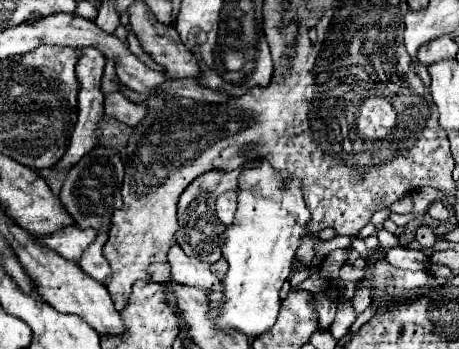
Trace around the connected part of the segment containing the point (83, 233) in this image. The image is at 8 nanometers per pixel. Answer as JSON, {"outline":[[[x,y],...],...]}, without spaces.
{"outline":[[[78,225],[72,227],[64,227],[62,231],[48,235],[48,237],[40,237],[40,241],[50,247],[52,251],[60,253],[62,257],[78,263],[84,249],[96,239],[96,231],[92,229],[80,229]]]}

